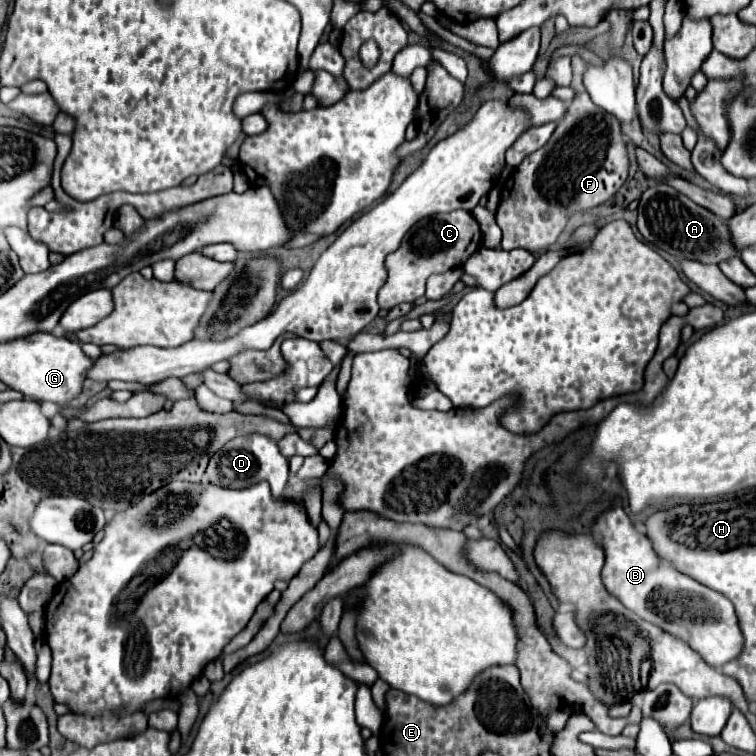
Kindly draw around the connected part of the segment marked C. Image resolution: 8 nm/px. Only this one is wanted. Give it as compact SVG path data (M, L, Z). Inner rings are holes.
M450 211L438 213L418 221L402 239L400 247L386 257L386 271L388 279L378 293L380 309L392 309L404 301L414 303L416 299L424 297L426 281L434 273L446 273L448 269L462 267L466 259L478 251L482 241L480 225L468 211Z

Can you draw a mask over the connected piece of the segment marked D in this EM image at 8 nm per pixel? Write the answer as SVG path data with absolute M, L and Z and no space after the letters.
M258 433L234 437L228 441L218 453L212 455L208 469L206 469L208 481L222 485L222 487L232 487L232 489L244 489L250 487L258 481L268 481L272 487L272 495L280 497L282 489L288 479L288 457L280 453L280 447L274 439Z

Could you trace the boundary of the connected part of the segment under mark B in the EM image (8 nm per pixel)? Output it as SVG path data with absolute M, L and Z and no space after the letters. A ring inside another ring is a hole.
M620 503L596 519L592 533L594 537L600 537L600 543L606 551L602 581L608 593L616 595L630 611L638 613L642 619L684 639L712 667L720 667L740 655L742 633L738 629L738 619L732 603L718 591L676 571L670 561L660 559L648 535L642 535L634 529ZM682 597L686 597L688 605L682 603Z

